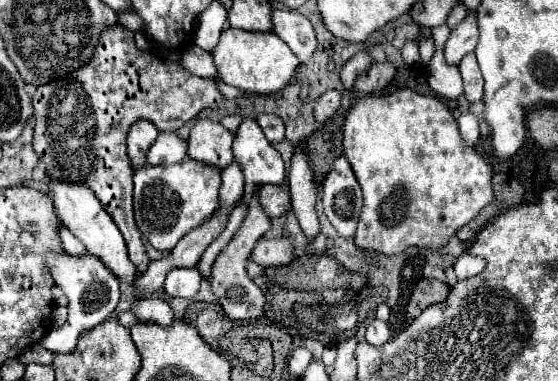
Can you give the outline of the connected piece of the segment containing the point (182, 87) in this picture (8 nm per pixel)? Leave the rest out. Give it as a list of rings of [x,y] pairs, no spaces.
[[[116,23],[104,29],[104,33],[100,35],[100,41],[96,45],[96,55],[92,55],[92,61],[82,65],[76,73],[72,73],[72,77],[66,77],[64,81],[52,81],[48,85],[36,87],[36,93],[32,97],[34,149],[38,157],[46,163],[48,177],[84,183],[96,193],[96,197],[100,199],[100,203],[104,205],[104,209],[110,213],[120,233],[124,235],[130,261],[134,263],[136,271],[142,275],[150,259],[146,255],[132,213],[132,165],[126,155],[128,129],[134,121],[148,119],[160,131],[176,131],[182,125],[186,125],[190,119],[194,119],[202,109],[218,107],[222,101],[224,97],[216,91],[210,79],[200,79],[196,75],[190,75],[180,65],[172,61],[160,61],[150,51],[138,49],[134,43],[134,33],[122,27],[120,23]]]

